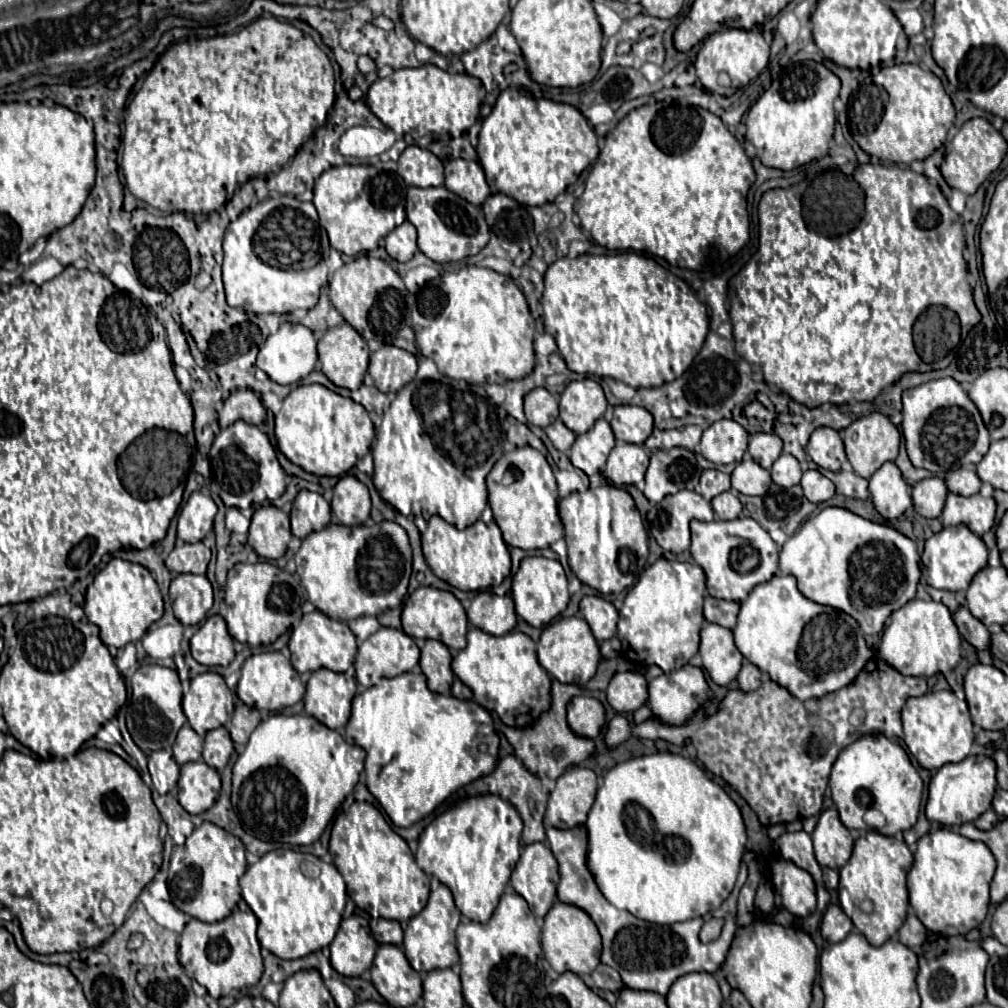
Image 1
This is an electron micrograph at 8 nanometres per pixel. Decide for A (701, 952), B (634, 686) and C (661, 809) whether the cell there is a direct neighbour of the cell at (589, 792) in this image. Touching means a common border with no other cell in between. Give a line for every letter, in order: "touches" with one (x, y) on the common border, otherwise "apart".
A: touches (565, 828)
B: apart
C: touches (593, 802)

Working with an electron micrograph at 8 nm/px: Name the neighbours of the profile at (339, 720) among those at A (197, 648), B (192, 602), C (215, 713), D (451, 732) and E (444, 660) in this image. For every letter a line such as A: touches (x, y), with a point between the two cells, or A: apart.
A: apart
B: apart
C: apart
D: touches (351, 709)
E: apart

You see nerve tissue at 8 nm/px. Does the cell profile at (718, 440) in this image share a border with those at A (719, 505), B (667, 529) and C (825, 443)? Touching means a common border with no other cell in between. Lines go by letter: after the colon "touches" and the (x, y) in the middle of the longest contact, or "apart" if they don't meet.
A: apart
B: apart
C: apart

